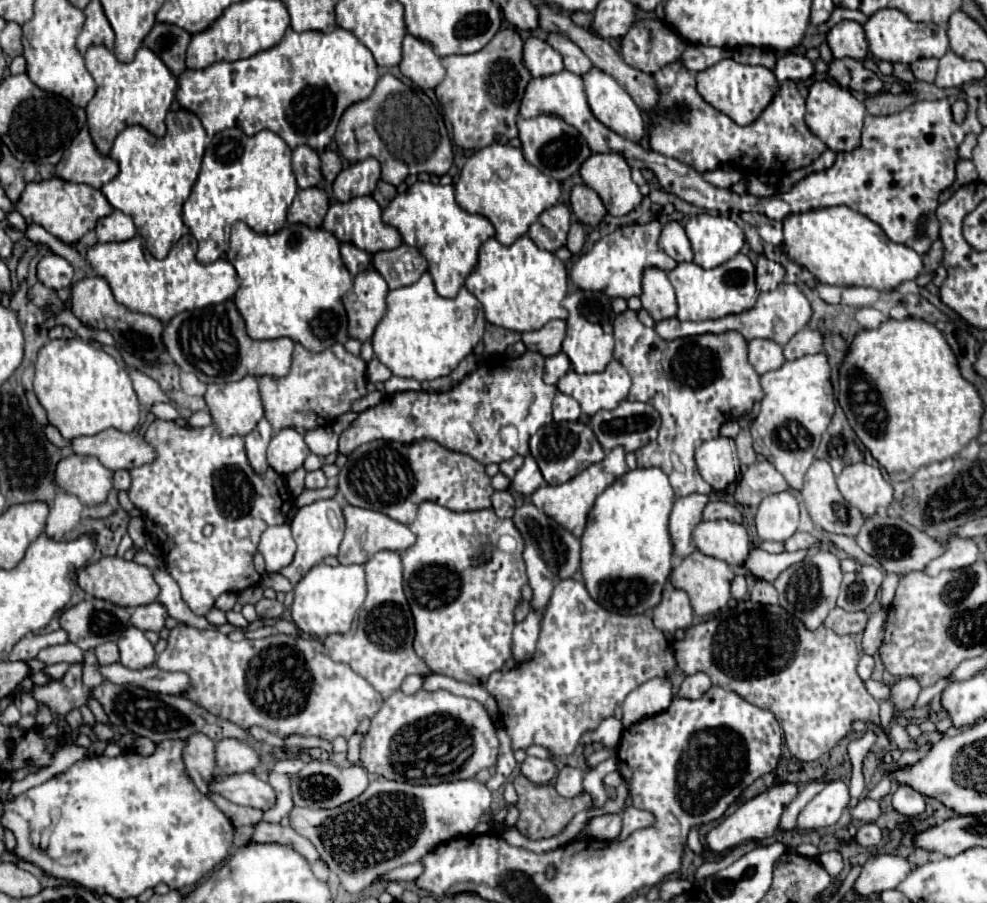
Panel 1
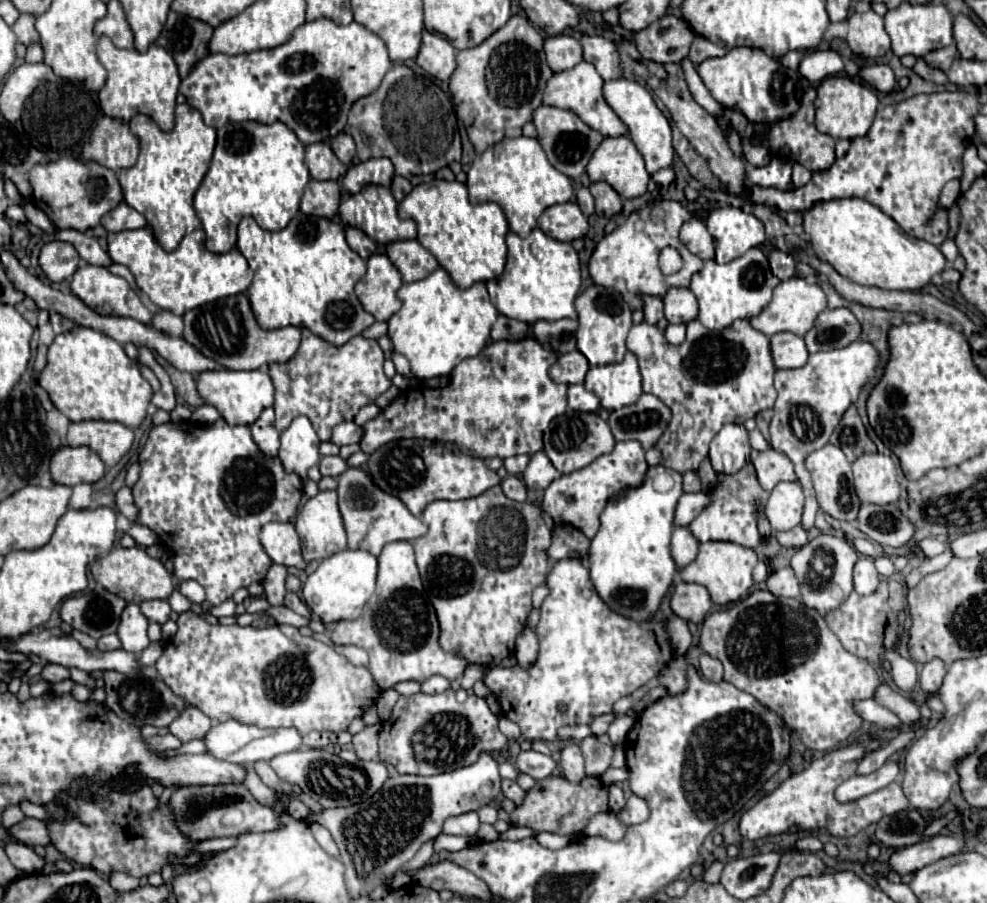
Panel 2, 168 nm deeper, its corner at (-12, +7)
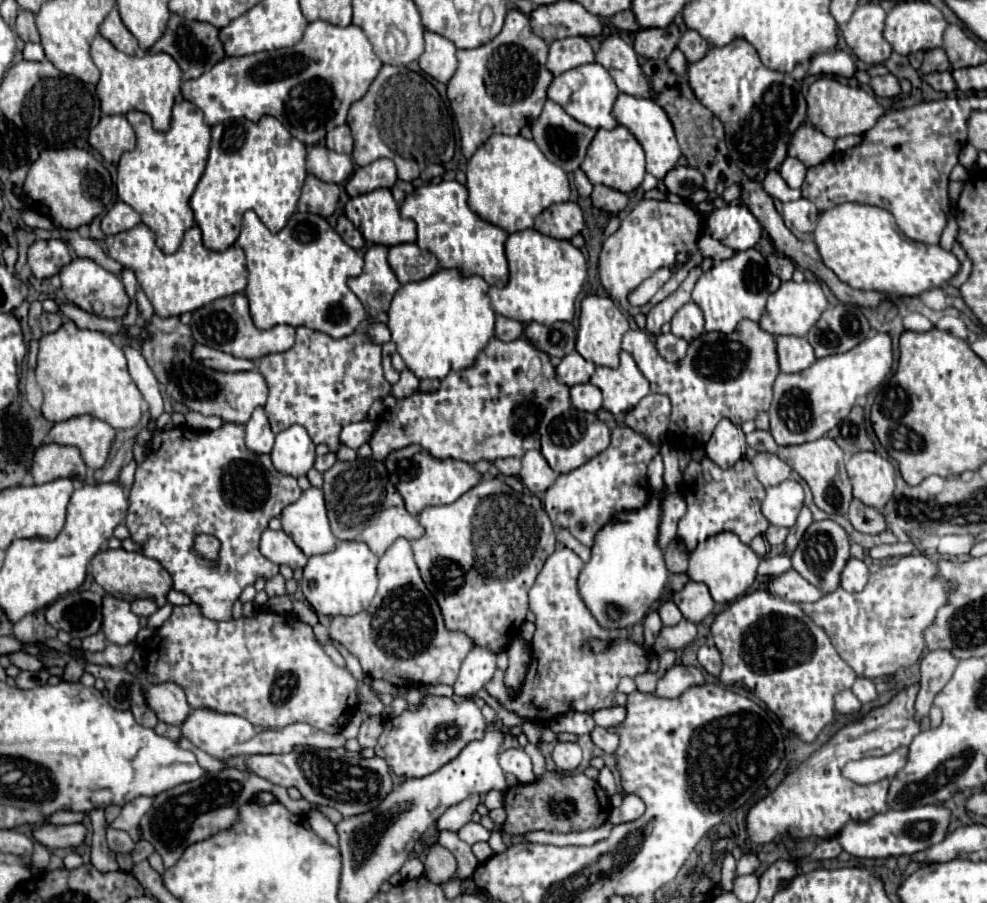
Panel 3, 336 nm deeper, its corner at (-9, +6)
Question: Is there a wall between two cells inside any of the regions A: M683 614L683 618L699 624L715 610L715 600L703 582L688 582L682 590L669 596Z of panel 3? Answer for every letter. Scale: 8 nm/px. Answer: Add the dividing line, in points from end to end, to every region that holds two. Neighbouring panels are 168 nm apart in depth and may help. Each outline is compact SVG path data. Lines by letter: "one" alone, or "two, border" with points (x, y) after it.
A: one

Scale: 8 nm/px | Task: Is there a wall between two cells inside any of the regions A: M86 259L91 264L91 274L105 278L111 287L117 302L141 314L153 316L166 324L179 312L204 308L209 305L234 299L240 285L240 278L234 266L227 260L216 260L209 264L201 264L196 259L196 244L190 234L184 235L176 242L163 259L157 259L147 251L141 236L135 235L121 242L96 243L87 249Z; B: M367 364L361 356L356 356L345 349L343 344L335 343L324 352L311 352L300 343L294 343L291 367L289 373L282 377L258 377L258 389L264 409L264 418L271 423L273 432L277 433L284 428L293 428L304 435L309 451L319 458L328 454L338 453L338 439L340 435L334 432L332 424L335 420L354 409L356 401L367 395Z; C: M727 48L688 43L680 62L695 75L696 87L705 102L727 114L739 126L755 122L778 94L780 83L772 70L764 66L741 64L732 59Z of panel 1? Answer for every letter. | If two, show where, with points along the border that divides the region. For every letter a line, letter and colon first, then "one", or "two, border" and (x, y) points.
A: one
B: two, border (331, 426), (321, 425), (309, 430), (304, 435)
C: two, border (731, 58), (721, 59), (698, 71), (695, 75)

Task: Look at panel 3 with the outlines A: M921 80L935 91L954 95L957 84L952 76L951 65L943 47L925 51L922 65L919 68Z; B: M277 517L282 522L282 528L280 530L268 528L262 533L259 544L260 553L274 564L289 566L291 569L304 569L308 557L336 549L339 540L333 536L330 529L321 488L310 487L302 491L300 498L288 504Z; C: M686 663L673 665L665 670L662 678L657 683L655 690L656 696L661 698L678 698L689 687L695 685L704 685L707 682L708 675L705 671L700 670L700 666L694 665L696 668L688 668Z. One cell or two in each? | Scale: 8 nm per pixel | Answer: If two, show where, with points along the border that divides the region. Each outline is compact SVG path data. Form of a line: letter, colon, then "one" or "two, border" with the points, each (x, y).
A: two, border (950, 71), (932, 71), (921, 75)
B: two, border (280, 529), (293, 543), (307, 557)
C: one

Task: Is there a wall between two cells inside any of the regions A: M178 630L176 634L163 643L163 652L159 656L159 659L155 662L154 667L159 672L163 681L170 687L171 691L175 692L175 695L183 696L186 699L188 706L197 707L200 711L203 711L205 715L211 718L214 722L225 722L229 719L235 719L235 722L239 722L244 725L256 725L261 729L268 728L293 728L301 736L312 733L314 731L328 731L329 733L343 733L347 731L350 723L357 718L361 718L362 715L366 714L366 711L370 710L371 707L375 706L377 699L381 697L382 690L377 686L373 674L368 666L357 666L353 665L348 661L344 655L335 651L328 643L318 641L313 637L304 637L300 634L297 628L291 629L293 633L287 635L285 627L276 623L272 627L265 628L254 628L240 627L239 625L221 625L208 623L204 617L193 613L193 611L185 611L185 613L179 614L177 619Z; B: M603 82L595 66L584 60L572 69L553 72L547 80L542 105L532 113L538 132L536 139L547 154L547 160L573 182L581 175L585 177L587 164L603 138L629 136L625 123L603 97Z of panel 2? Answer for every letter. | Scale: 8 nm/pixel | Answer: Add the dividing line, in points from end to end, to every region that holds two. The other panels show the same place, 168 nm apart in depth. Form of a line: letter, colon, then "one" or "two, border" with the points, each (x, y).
A: one
B: two, border (542, 104), (573, 111), (603, 137)

